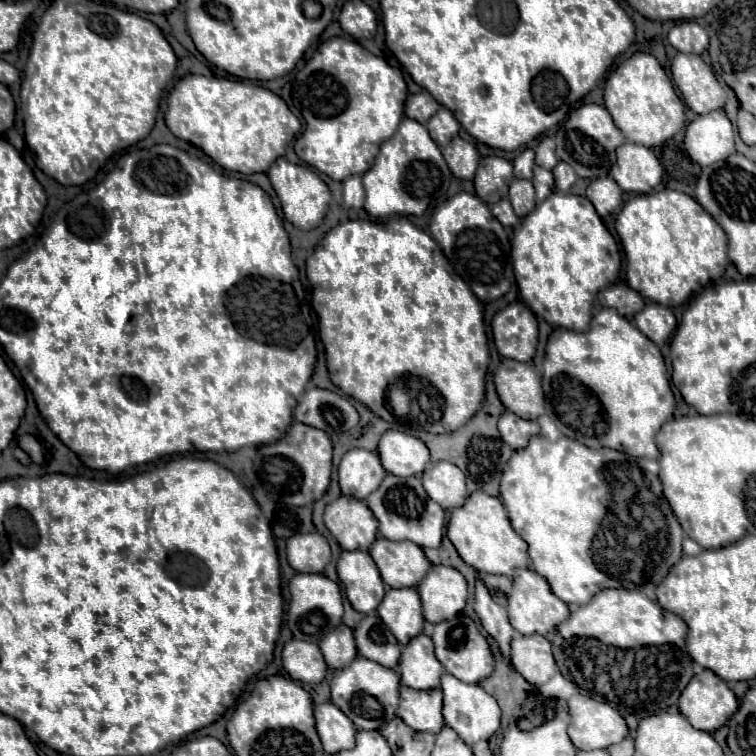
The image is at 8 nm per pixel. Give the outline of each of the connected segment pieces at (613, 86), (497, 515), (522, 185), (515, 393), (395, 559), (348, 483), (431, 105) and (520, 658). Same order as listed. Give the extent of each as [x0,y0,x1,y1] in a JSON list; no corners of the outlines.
[[605,53,685,147],[447,491,529,577],[509,179,537,217],[493,359,545,421],[369,537,431,589],[339,449,385,501],[405,91,439,125],[511,633,557,687]]

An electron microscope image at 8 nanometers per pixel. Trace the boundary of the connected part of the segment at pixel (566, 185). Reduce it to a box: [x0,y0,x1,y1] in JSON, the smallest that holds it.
[553,161,577,193]

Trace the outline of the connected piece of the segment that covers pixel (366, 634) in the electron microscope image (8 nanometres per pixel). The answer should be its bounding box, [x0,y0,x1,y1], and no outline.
[353,613,401,669]

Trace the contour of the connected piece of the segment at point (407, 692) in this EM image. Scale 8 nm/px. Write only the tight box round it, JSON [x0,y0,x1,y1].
[397,687,445,735]

